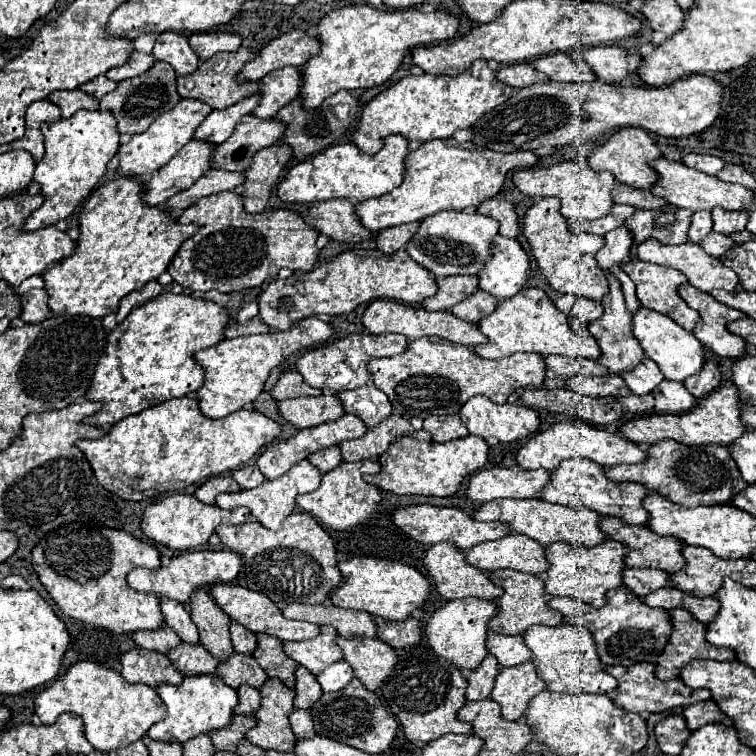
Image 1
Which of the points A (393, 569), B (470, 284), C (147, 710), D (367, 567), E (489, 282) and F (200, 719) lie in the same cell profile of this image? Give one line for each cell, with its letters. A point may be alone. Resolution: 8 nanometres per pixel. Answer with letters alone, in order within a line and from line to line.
A D
B
C
E
F

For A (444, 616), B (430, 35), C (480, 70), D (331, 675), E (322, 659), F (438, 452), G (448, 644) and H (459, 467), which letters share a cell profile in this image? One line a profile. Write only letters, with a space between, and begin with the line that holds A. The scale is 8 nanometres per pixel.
A G
B
C
D
E
F H

